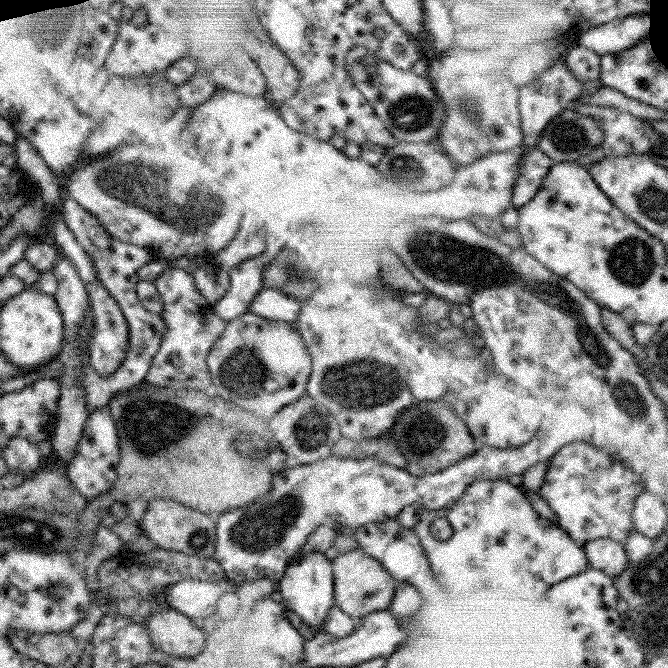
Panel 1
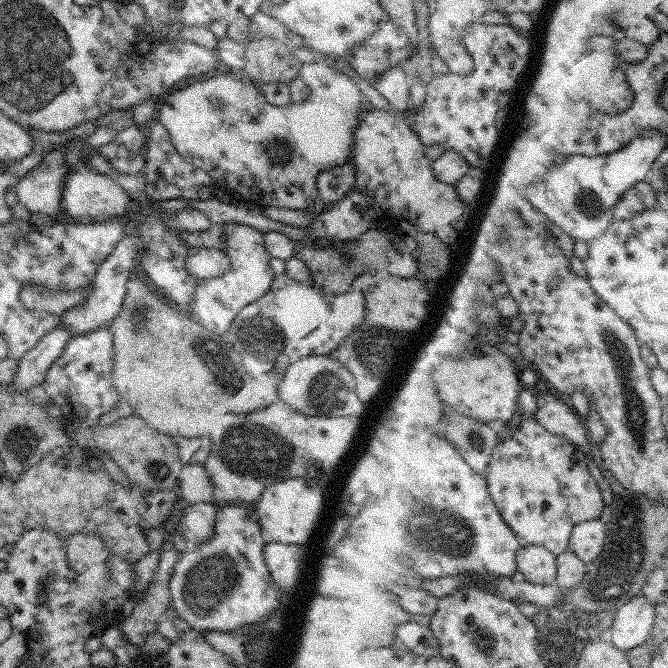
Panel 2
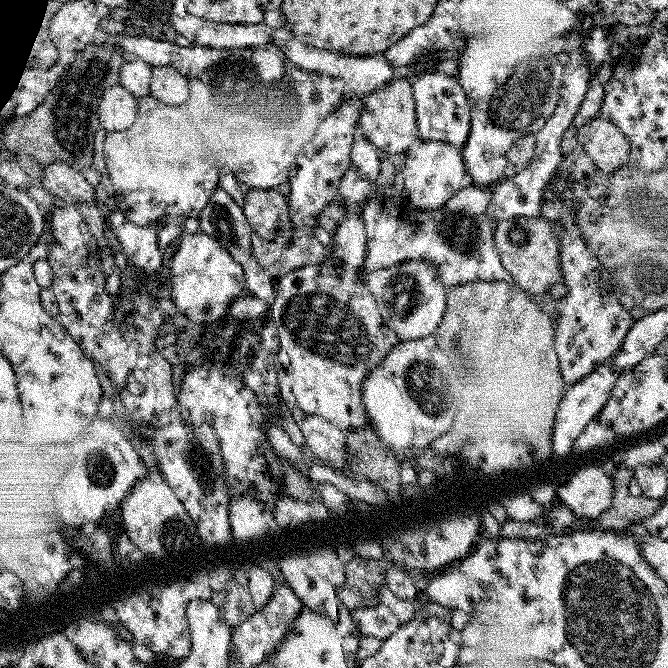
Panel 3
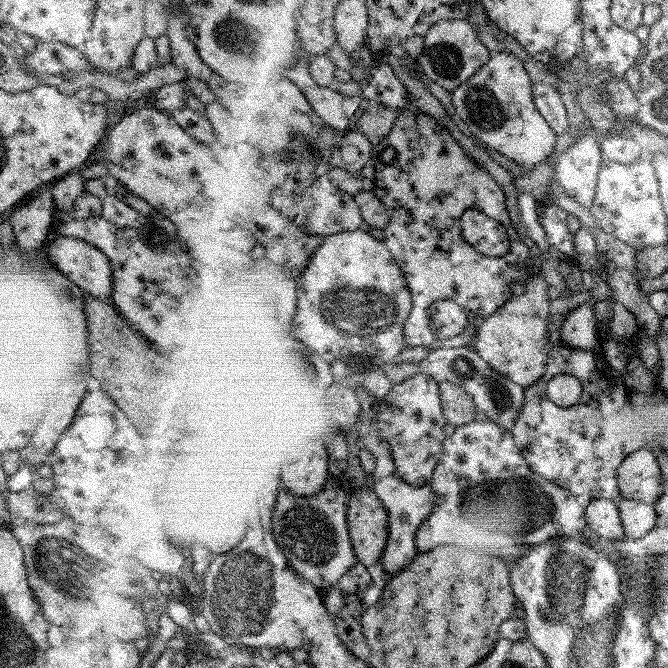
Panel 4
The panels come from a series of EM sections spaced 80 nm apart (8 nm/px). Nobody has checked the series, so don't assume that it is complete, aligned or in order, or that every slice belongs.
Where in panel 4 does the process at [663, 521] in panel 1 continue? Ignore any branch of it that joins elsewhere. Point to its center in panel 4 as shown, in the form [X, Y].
[640, 478]

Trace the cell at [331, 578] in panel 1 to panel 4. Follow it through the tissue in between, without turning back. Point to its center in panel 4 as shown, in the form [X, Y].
[306, 468]

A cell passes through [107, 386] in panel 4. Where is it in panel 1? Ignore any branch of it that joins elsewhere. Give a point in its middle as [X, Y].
[184, 446]

